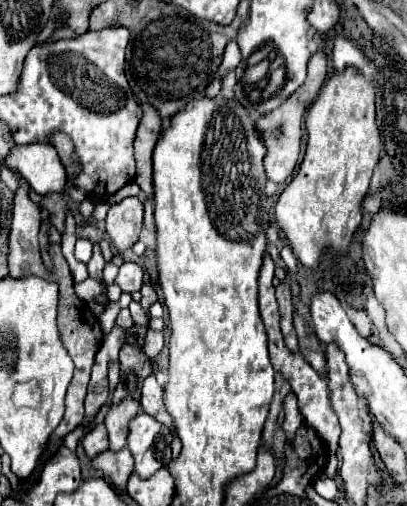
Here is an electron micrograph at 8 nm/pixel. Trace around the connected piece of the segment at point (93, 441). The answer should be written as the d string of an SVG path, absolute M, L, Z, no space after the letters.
M96 423L84 437L82 437L82 447L86 451L86 455L92 459L98 453L108 449L108 433L104 423Z

